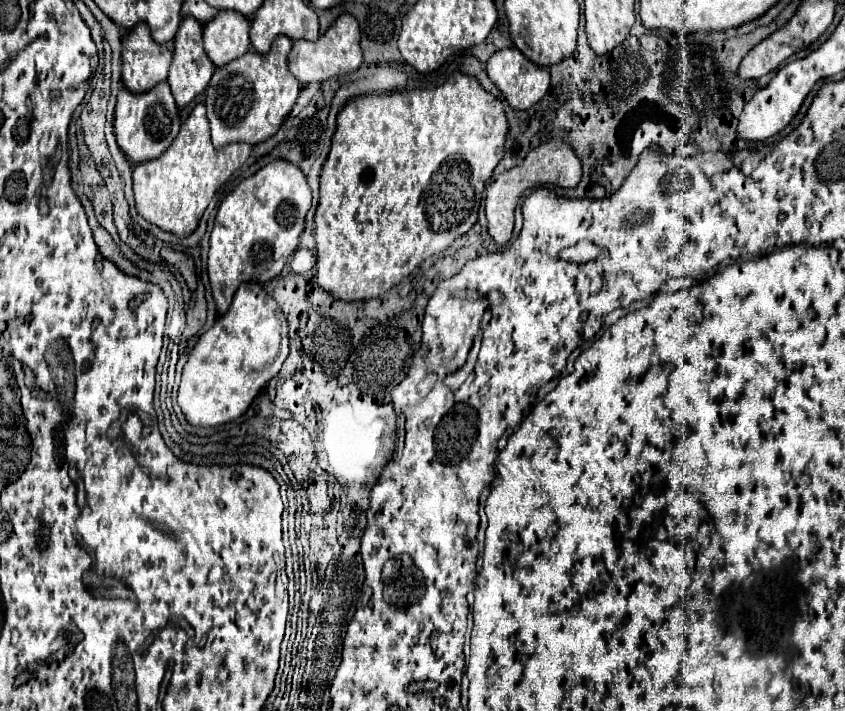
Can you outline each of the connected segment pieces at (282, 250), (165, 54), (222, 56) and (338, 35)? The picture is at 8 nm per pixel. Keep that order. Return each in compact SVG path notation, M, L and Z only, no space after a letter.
M282 158L272 160L242 180L220 204L210 234L208 276L218 314L224 314L242 282L266 284L274 280L300 244L304 218L312 204L312 190L304 172Z
M140 22L136 24L122 40L122 82L132 92L144 92L150 90L156 82L162 82L168 78L168 68L172 62L172 52L166 48L166 44L154 42L148 24Z
M220 10L216 18L203 26L203 45L216 66L224 66L250 48L250 22L236 10Z
M342 14L318 40L296 40L288 54L288 68L300 84L322 82L332 76L354 72L362 64L360 50L360 28L352 14Z

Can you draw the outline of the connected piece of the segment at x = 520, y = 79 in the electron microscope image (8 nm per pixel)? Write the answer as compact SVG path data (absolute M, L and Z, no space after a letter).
M514 46L512 48L504 48L498 50L490 56L488 64L486 64L486 72L488 78L500 88L500 92L506 96L508 104L516 110L528 110L530 106L534 106L536 102L540 102L550 86L550 72L548 68L542 68L534 62L530 62L524 54L520 54Z

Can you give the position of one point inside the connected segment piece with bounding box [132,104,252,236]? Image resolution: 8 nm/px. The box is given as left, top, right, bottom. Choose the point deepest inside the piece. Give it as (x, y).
(172, 191)

